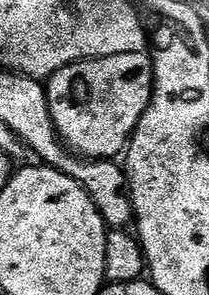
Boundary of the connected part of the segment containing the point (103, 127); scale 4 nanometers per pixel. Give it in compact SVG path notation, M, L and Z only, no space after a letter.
M127 52L126 54L116 54L115 56L103 56L102 58L85 58L82 62L71 62L66 66L59 68L51 77L47 79L45 86L45 96L49 105L51 120L55 124L57 134L61 137L62 142L72 153L86 160L113 160L128 147L129 139L133 136L133 129L139 124L139 120L143 116L143 112L147 112L147 108L151 104L151 96L153 95L153 59L145 52Z

